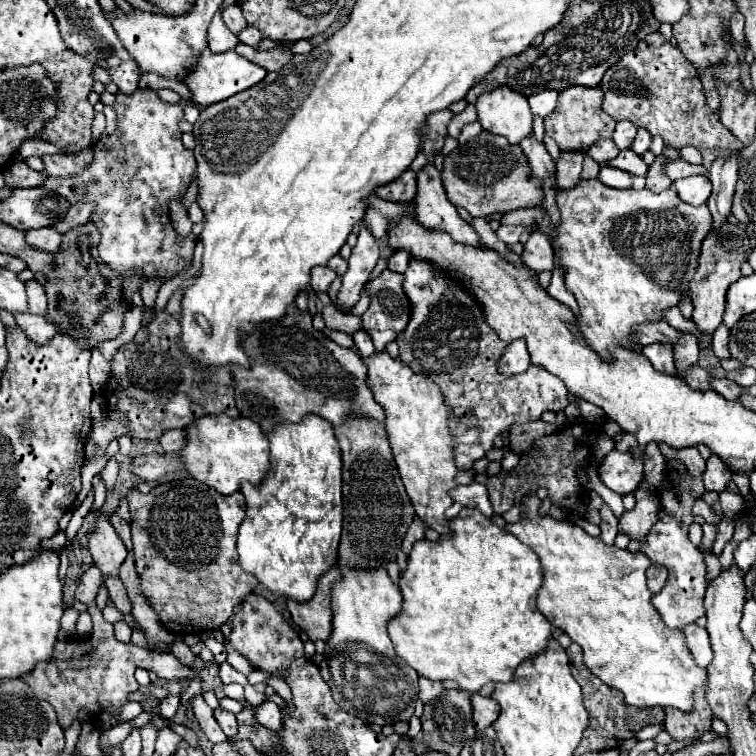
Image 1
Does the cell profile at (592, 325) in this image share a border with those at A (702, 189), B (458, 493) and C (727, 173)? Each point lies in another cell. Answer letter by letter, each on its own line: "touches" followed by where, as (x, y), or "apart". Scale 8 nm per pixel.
A: touches (684, 200)
B: apart
C: touches (711, 215)

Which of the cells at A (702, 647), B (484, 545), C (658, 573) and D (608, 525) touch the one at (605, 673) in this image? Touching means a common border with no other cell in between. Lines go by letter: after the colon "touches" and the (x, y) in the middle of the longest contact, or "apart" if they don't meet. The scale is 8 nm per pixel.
A: touches (690, 652)
B: touches (541, 576)
C: touches (646, 580)
D: touches (604, 542)

